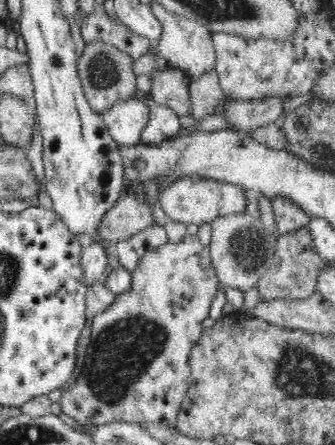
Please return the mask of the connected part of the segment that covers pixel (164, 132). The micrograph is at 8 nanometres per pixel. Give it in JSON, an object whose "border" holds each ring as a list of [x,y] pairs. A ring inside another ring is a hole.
{"border":[[[147,97],[149,111],[151,111],[150,122],[141,134],[141,141],[158,145],[163,141],[170,141],[183,132],[179,122],[180,116],[165,105],[156,104],[152,98]]]}

